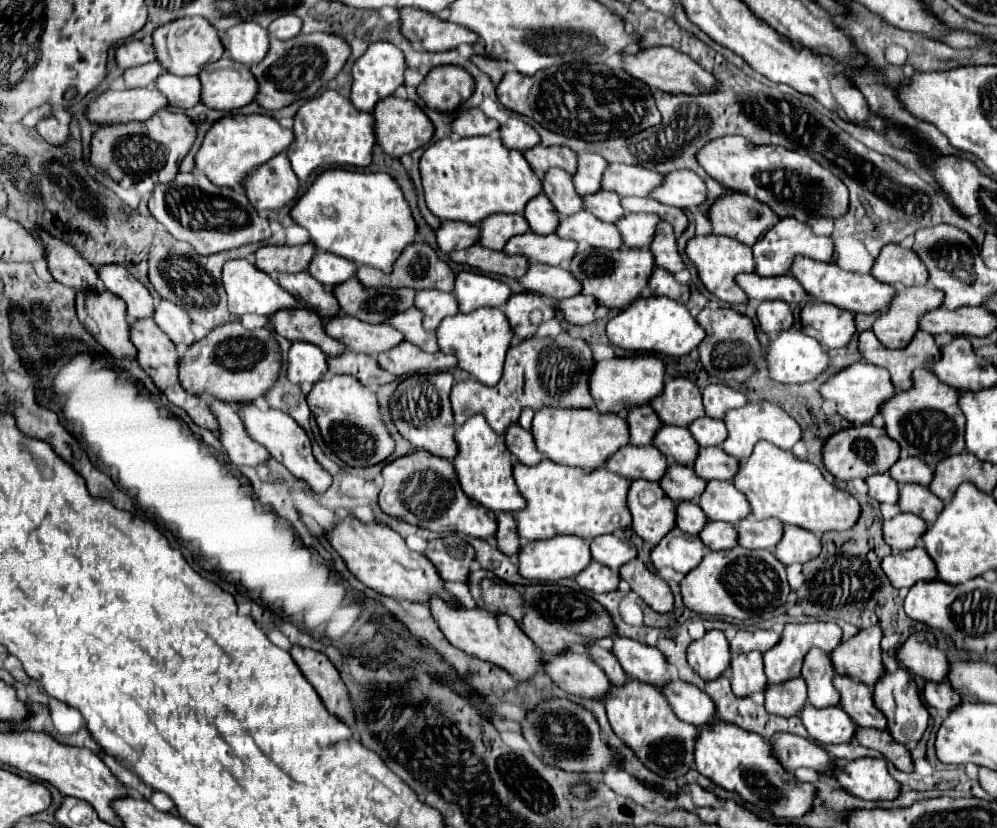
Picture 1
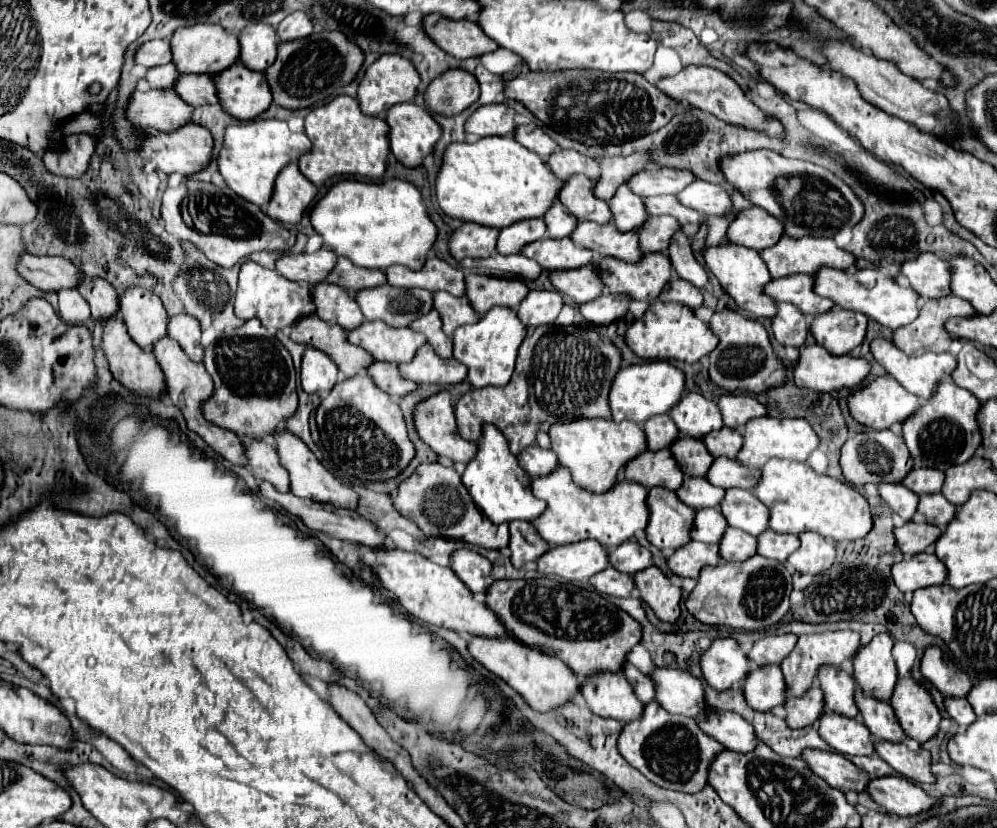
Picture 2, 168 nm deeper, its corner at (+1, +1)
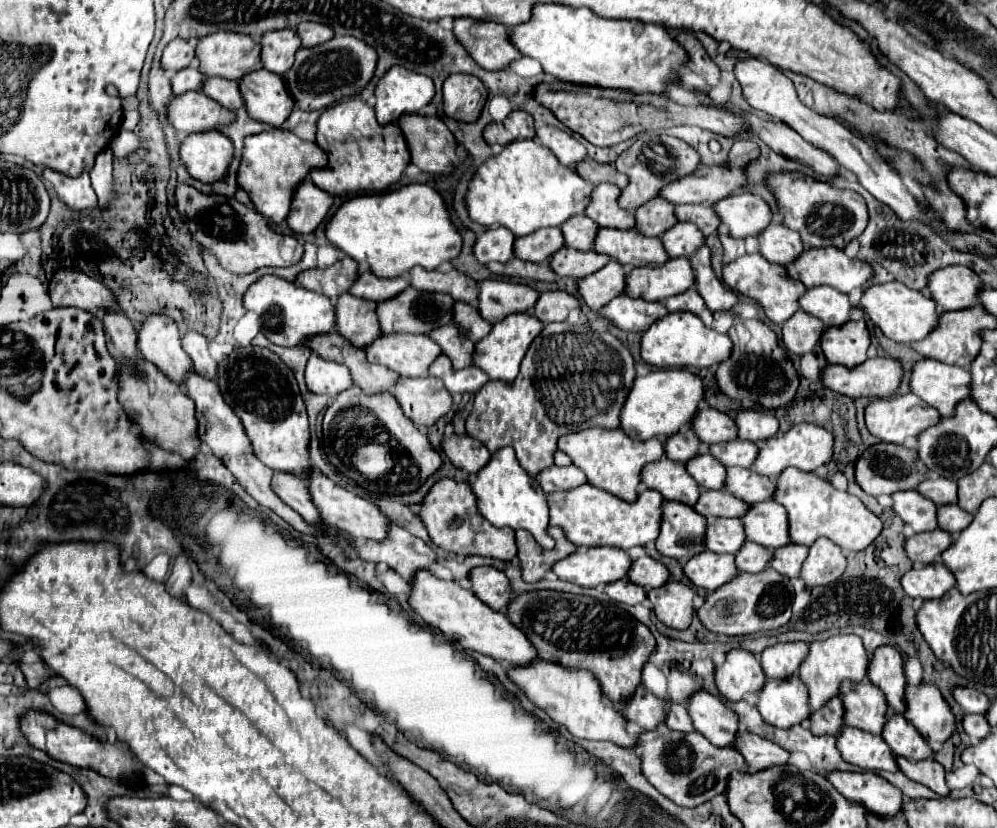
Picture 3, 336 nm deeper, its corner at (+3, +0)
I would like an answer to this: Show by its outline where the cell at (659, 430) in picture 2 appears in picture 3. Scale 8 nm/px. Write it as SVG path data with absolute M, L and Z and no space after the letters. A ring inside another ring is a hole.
M684 426L684 430L680 430L680 434L672 434L672 438L666 438L664 452L670 460L686 464L690 458L694 458L698 454L698 438L694 436L694 432L688 426Z

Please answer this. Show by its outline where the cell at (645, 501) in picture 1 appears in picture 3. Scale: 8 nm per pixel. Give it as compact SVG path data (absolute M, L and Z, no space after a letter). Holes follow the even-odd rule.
M666 500L662 506L660 534L656 538L656 550L662 556L674 558L680 564L692 556L704 552L706 518L692 506Z

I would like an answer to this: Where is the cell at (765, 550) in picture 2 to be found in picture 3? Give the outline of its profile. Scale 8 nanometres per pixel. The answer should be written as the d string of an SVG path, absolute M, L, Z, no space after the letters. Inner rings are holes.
M790 542L788 546L780 546L780 550L774 550L772 562L768 562L768 566L778 570L780 574L792 578L792 576L800 574L800 566L802 566L806 556L808 556L808 548L806 546Z

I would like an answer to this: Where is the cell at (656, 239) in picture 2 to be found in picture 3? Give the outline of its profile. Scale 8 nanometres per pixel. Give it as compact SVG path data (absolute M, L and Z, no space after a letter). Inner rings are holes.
M678 222L676 226L672 226L672 230L666 230L660 240L664 242L666 254L670 258L676 256L688 256L692 254L700 244L704 244L704 236L702 232L690 224L690 222Z

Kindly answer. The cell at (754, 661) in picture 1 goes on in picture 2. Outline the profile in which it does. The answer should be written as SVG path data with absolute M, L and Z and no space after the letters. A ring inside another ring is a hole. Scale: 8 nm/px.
M778 665L754 669L744 681L744 697L756 711L772 711L786 701L786 683Z

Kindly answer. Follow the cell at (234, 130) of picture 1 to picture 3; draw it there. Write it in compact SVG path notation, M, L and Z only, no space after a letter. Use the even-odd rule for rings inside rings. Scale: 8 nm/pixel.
M274 128L266 130L254 136L248 136L244 140L242 150L242 162L238 166L238 186L246 190L250 196L250 202L254 202L256 212L260 212L264 218L272 222L282 222L286 214L290 212L292 204L292 192L298 182L302 182L310 168L322 168L326 166L326 154L320 150L316 142L308 142L292 134L290 130Z

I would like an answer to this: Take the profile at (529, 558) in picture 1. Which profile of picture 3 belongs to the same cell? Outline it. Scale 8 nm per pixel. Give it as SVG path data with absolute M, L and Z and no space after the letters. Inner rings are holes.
M596 546L578 548L568 558L562 558L552 566L552 572L560 580L568 580L578 586L596 588L620 578L626 578L630 568L630 556L618 548Z

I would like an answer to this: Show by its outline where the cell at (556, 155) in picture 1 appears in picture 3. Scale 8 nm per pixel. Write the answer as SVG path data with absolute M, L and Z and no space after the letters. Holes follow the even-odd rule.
M584 160L576 164L576 172L580 178L584 178L588 184L600 184L600 182L612 182L616 186L626 186L626 176L614 170L612 164L598 164L594 160Z

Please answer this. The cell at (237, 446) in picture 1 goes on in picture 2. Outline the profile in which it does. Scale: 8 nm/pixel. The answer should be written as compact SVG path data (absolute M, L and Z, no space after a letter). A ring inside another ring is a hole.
M268 439L250 441L250 445L246 445L246 459L250 461L248 469L252 471L252 475L256 479L270 481L280 493L290 491L288 471L280 465L278 453L276 453L276 449L272 447L272 443Z

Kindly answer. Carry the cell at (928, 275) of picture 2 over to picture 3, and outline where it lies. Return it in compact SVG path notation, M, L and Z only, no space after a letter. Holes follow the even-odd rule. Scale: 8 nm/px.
M960 264L946 266L928 276L928 290L930 290L930 296L936 302L936 306L940 306L940 310L944 310L944 312L962 310L962 308L970 308L970 306L978 304L976 294L980 290L980 278L968 266L960 266Z

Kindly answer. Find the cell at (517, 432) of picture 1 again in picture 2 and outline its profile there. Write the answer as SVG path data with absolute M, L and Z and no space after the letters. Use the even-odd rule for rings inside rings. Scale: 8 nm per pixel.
M540 447L538 449L526 449L526 453L522 453L522 457L518 457L518 463L532 479L546 477L560 467L558 457L552 451L546 451Z

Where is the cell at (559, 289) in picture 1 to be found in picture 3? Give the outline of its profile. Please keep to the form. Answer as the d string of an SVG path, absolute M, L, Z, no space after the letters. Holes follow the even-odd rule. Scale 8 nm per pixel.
M610 260L606 266L590 274L588 278L578 280L578 292L588 304L590 310L598 310L614 296L624 292L624 270L616 260Z

